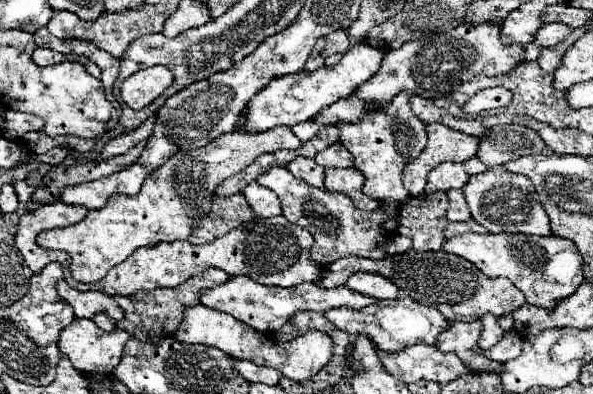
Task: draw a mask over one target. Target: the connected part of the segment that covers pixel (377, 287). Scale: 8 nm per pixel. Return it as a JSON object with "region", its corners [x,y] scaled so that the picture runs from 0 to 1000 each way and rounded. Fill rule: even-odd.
{"region":[[[600,693],[583,713],[583,728],[610,749],[624,749],[637,764],[668,759],[668,749],[675,749],[675,734],[668,734],[668,723],[631,693]]]}

